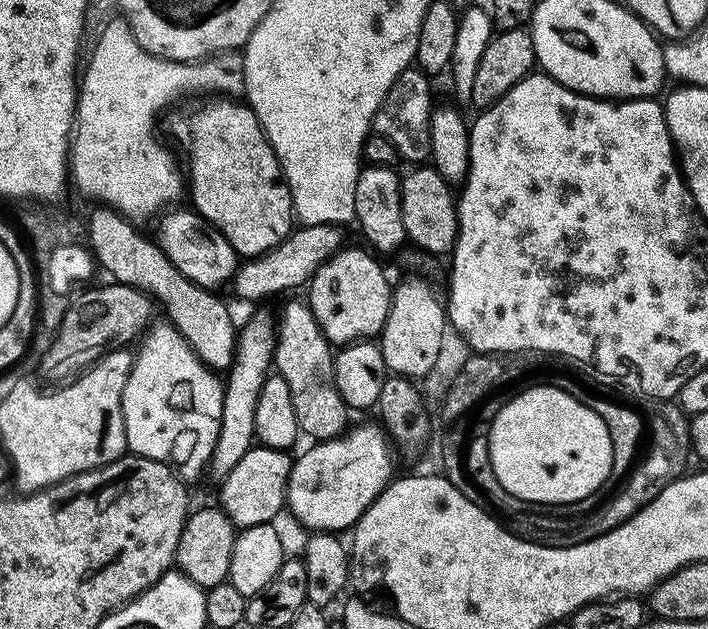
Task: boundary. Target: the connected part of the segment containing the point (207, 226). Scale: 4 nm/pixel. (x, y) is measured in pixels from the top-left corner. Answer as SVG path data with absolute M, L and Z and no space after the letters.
M168 210L159 217L160 229L154 234L160 248L165 252L166 258L170 260L186 276L200 288L209 290L220 290L224 283L226 285L233 279L238 267L238 257L234 246L230 246L230 242L226 242L226 238L221 232L215 228L204 216L195 210L187 210L188 212L172 212L176 210Z

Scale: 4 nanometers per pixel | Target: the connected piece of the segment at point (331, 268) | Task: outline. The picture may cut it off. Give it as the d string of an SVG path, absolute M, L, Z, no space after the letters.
M345 247L325 261L311 276L306 302L333 346L347 346L379 337L392 305L392 288L371 251Z

